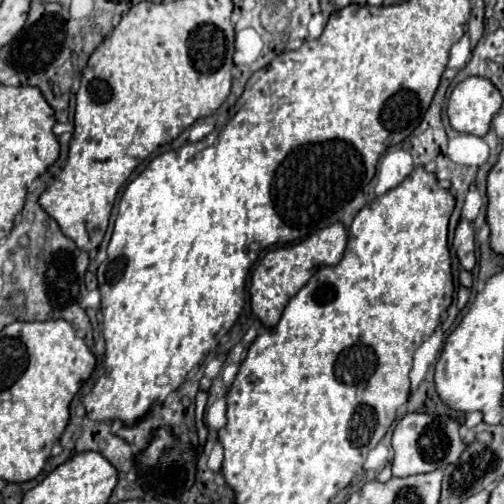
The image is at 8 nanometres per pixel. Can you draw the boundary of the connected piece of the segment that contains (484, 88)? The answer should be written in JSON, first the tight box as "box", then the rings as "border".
{"box":[448,77,502,135],"border":[[[466,77],[460,81],[448,101],[450,125],[456,131],[486,135],[494,115],[502,107],[502,95],[490,79]]]}

